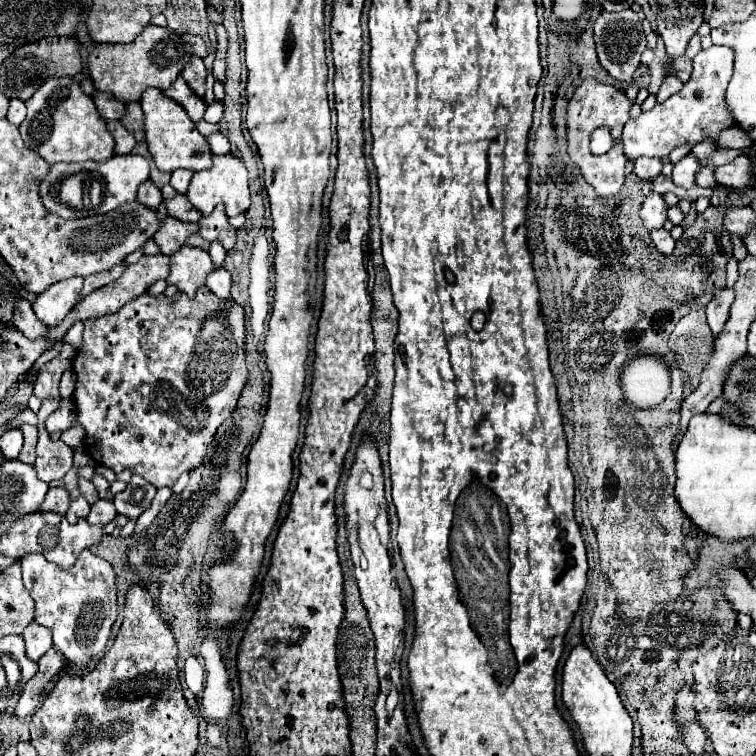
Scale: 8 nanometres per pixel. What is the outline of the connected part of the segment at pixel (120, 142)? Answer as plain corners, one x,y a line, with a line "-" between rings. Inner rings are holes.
109,121
107,129
115,139
115,153
117,155
131,153
131,149
135,147
135,137
121,125
121,121

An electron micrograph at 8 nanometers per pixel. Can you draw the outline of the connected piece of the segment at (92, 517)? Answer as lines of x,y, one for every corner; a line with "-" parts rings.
99,499
93,507
91,507
91,513
87,517
87,521
91,525
107,525
113,521
113,517
117,515
115,511
115,505
111,501
105,501
105,499

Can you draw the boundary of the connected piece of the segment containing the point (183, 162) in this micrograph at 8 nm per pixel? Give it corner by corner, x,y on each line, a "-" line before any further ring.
151,89
143,93
141,107
145,113
145,141
159,171
171,173
181,167
199,171
199,169
209,169
213,165
207,139
197,131
195,123
189,119
187,111
179,103
171,101
163,91

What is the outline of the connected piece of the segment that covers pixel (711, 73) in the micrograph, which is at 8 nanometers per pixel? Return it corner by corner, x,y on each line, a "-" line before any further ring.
713,45
705,51
701,51
693,59
693,75
683,85
683,89
675,95
671,95
665,103
657,103
655,109
641,113
637,119
631,119
621,135
621,143
625,147
625,155
629,159
637,157
667,157
675,147
689,145
695,147
703,139
713,139
717,143
717,137
721,131
735,125
733,113
729,111
725,103
725,89
729,85
731,73
733,73
733,59
735,53
731,47

